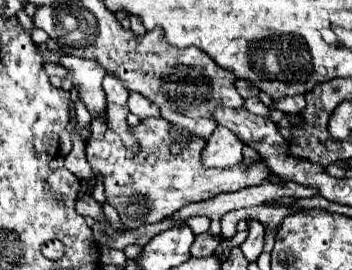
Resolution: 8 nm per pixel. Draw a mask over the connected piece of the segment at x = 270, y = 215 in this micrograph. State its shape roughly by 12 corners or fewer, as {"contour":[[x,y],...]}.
{"contour":[[257,206],[257,220],[265,224],[265,250],[271,252],[283,218],[295,210]]}

